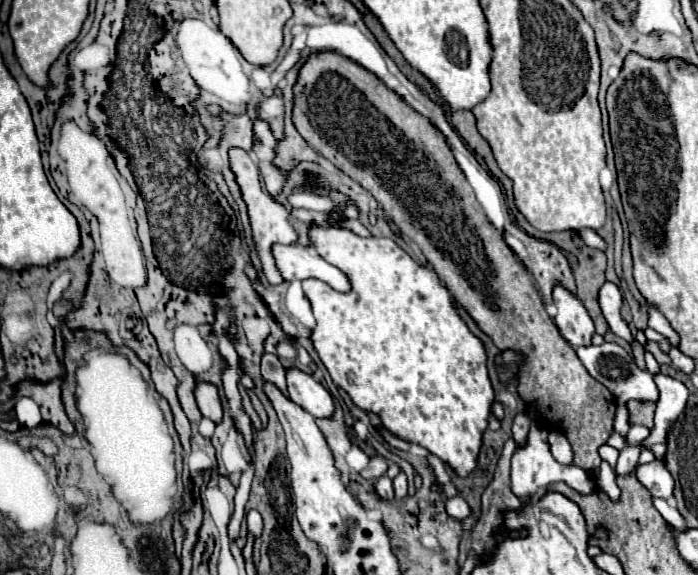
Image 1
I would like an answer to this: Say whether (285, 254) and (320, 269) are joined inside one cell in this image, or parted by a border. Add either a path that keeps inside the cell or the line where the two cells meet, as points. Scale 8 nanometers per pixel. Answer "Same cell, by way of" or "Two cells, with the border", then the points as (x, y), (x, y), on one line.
Same cell, by way of (303, 263)

